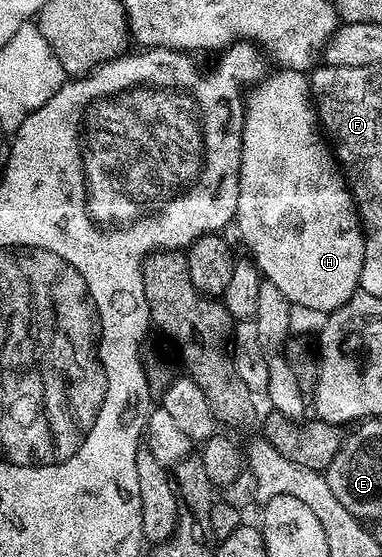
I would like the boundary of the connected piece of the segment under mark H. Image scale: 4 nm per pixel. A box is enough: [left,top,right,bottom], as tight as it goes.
[236,69,366,313]

